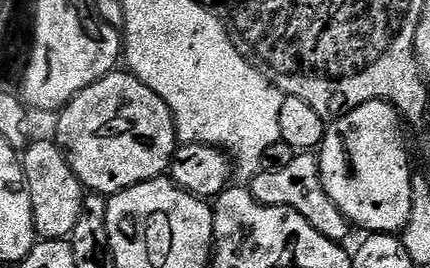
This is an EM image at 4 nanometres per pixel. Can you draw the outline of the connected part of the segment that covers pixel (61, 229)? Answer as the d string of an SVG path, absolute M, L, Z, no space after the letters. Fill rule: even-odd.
M32 140L20 156L33 210L33 229L41 239L69 239L79 221L87 194L79 177L67 165L65 154L54 140Z

